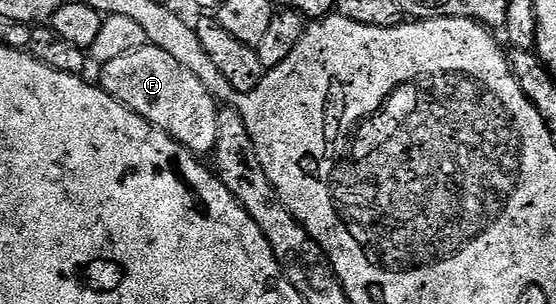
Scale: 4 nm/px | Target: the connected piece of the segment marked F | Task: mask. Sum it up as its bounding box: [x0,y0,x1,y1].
[96,42,220,134]

